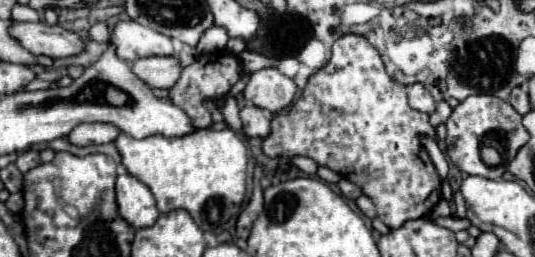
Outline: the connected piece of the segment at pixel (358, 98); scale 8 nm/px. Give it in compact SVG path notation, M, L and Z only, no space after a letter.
M342 35L332 45L330 61L308 79L300 99L290 107L290 111L272 119L272 133L264 139L262 149L274 159L290 159L296 155L310 157L318 165L324 165L344 179L360 185L364 195L376 205L378 217L390 225L390 229L398 229L404 221L420 219L432 211L442 199L440 177L426 157L424 147L420 147L420 133L430 137L436 135L428 115L414 111L408 105L406 87L388 77L376 47L372 47L364 35Z

